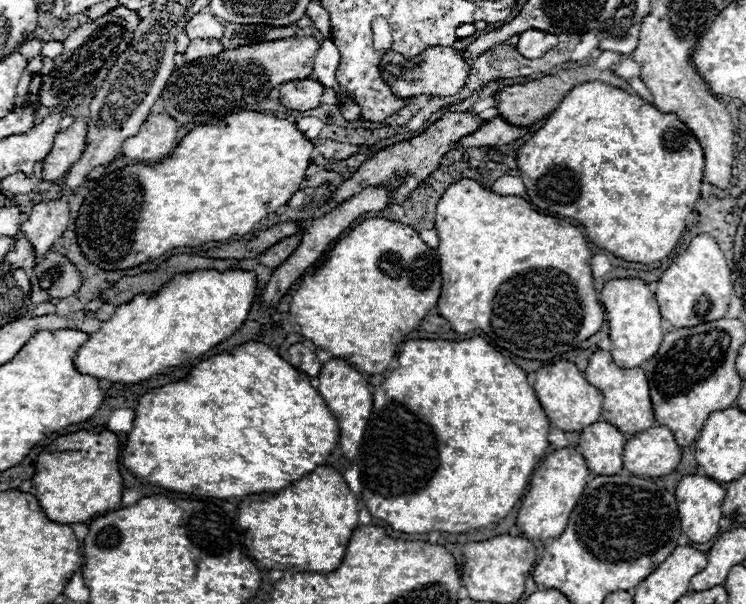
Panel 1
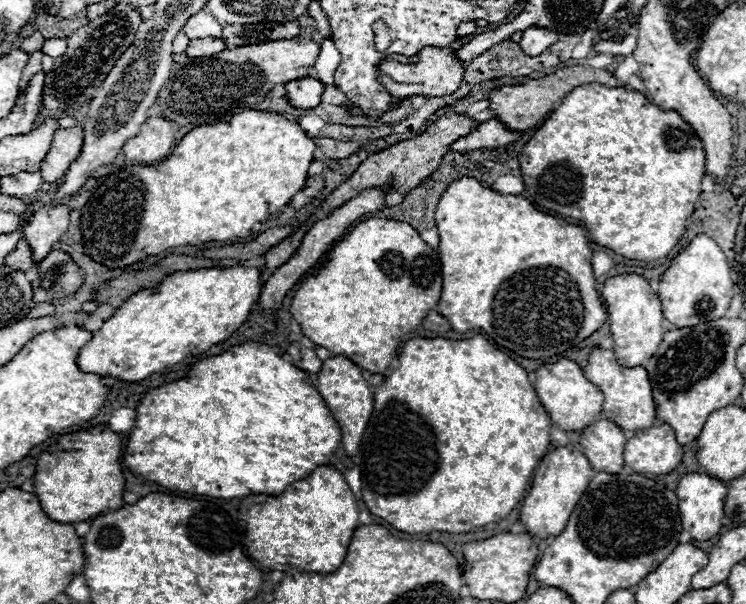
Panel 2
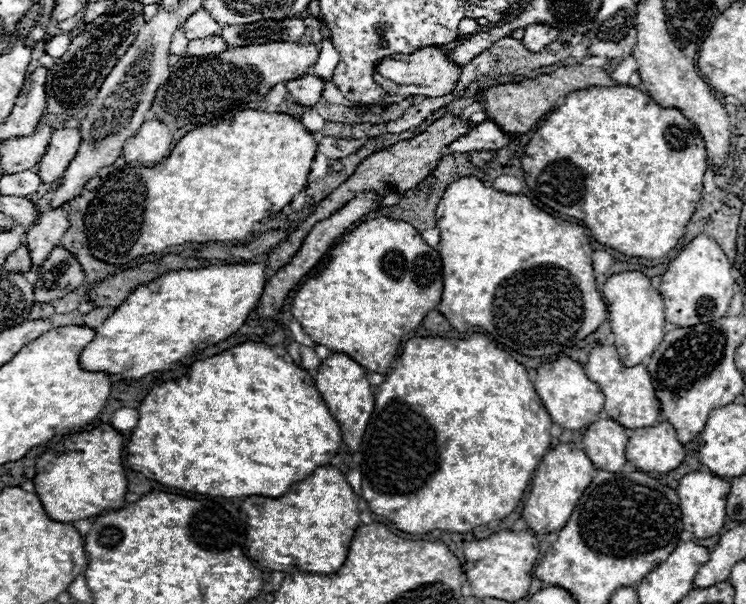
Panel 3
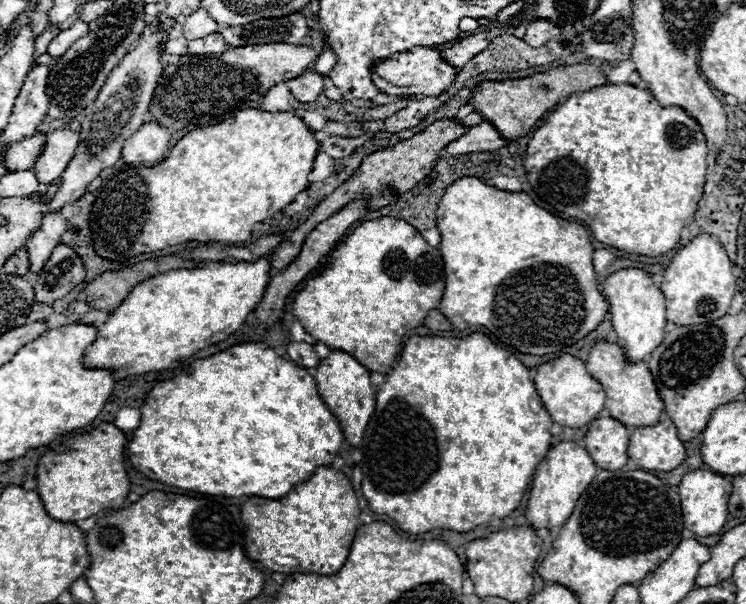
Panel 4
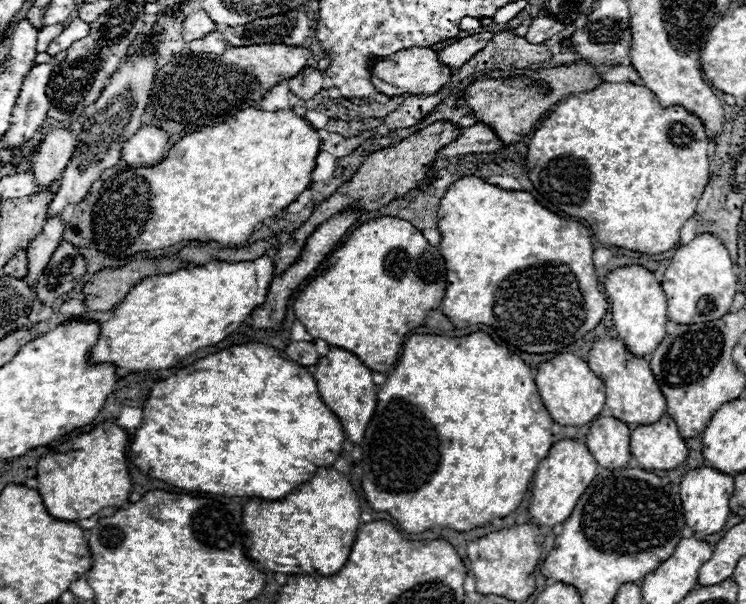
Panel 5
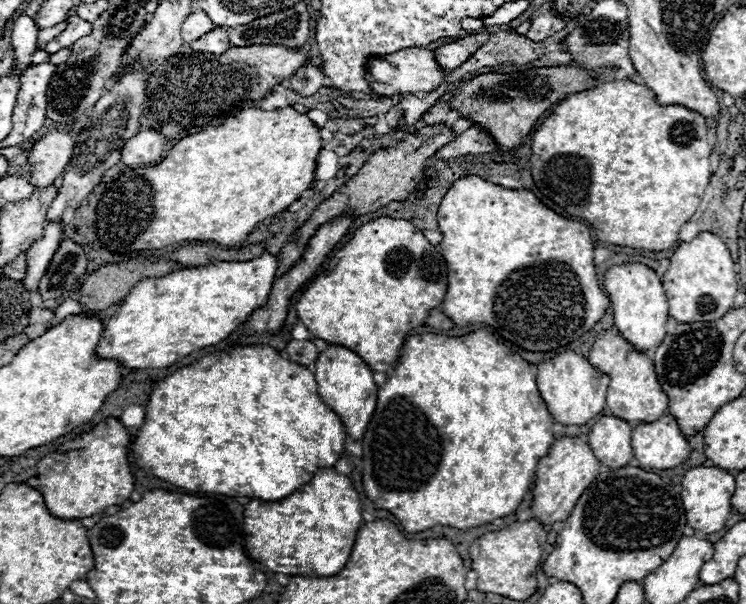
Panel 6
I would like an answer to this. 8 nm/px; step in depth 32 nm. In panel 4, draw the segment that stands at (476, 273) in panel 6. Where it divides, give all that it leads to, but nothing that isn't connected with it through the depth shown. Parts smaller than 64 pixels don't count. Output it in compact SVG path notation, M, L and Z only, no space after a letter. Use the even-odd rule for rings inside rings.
M468 176L446 188L438 210L444 294L438 310L458 330L484 326L522 354L562 352L596 330L608 314L592 266L590 232L536 206L524 192L504 192Z

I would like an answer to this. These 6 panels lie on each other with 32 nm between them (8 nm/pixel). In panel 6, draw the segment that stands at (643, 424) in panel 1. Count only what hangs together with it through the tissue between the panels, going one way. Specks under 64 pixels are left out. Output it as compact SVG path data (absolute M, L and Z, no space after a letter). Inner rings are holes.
M608 332L604 338L596 340L590 350L588 362L598 372L610 376L610 384L606 390L606 406L616 418L634 424L634 422L654 422L660 416L664 416L668 408L668 396L662 392L656 380L652 360L646 354L636 352L618 332Z

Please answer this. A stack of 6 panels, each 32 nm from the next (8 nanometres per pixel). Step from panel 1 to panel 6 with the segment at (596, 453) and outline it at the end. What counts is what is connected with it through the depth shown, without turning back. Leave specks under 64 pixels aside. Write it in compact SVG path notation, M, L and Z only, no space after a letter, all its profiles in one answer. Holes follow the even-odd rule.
M602 416L590 428L588 446L600 464L622 468L632 460L632 426L614 416Z

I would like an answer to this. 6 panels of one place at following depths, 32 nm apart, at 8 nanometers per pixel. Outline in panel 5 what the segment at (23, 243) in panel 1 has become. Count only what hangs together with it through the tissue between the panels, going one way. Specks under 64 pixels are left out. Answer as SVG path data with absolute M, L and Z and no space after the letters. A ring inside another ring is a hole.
M24 250L16 252L16 256L2 268L4 274L10 274L10 276L26 276L28 274L28 256Z

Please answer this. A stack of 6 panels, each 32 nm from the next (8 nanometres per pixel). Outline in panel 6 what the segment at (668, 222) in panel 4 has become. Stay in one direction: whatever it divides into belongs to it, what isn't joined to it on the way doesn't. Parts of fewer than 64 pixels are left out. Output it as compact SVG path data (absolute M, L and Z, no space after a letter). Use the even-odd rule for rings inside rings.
M632 80L604 82L592 90L566 96L554 108L554 112L538 126L538 130L532 134L530 148L532 148L532 152L530 152L532 178L534 178L536 186L540 188L540 194L544 194L552 202L556 202L570 216L580 216L580 218L588 220L600 242L608 242L608 244L616 244L616 246L628 246L628 248L638 248L638 250L648 250L648 252L662 252L662 250L672 248L678 242L680 228L696 212L700 198L710 182L710 144L708 144L706 120L700 114L696 114L694 110L686 110L684 106L660 106L650 88L646 88L644 84L636 84Z

